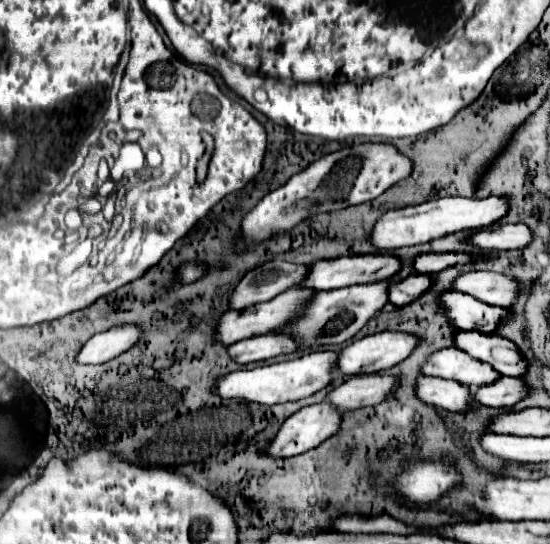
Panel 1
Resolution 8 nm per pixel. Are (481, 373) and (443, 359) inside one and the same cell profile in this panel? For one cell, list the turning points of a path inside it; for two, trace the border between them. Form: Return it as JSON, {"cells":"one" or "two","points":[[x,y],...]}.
{"cells":"one","points":[[462,363]]}

